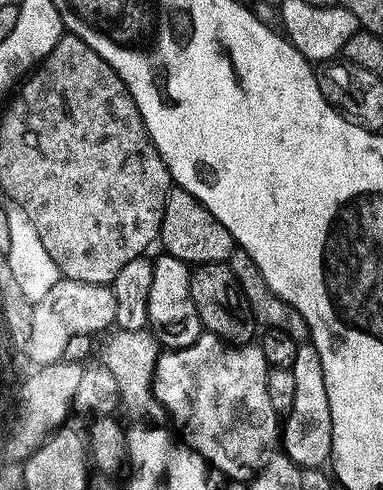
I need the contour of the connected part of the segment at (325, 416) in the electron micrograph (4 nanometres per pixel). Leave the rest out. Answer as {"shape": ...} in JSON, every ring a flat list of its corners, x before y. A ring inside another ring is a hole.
{"shape":[[312,344,299,347,296,363,292,366,292,378,296,381,294,410,290,422,282,426,282,446,302,469,321,469,329,463,333,448,333,420,329,408,329,396,319,354]]}

